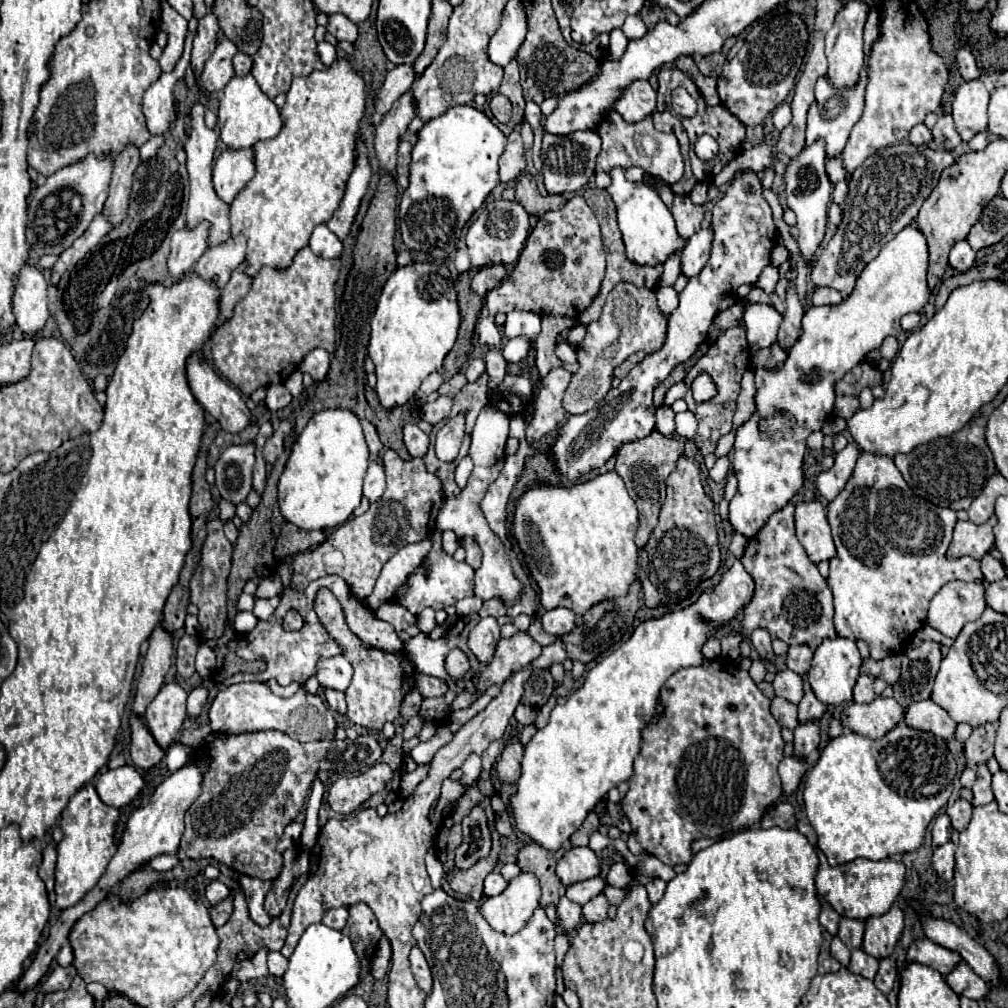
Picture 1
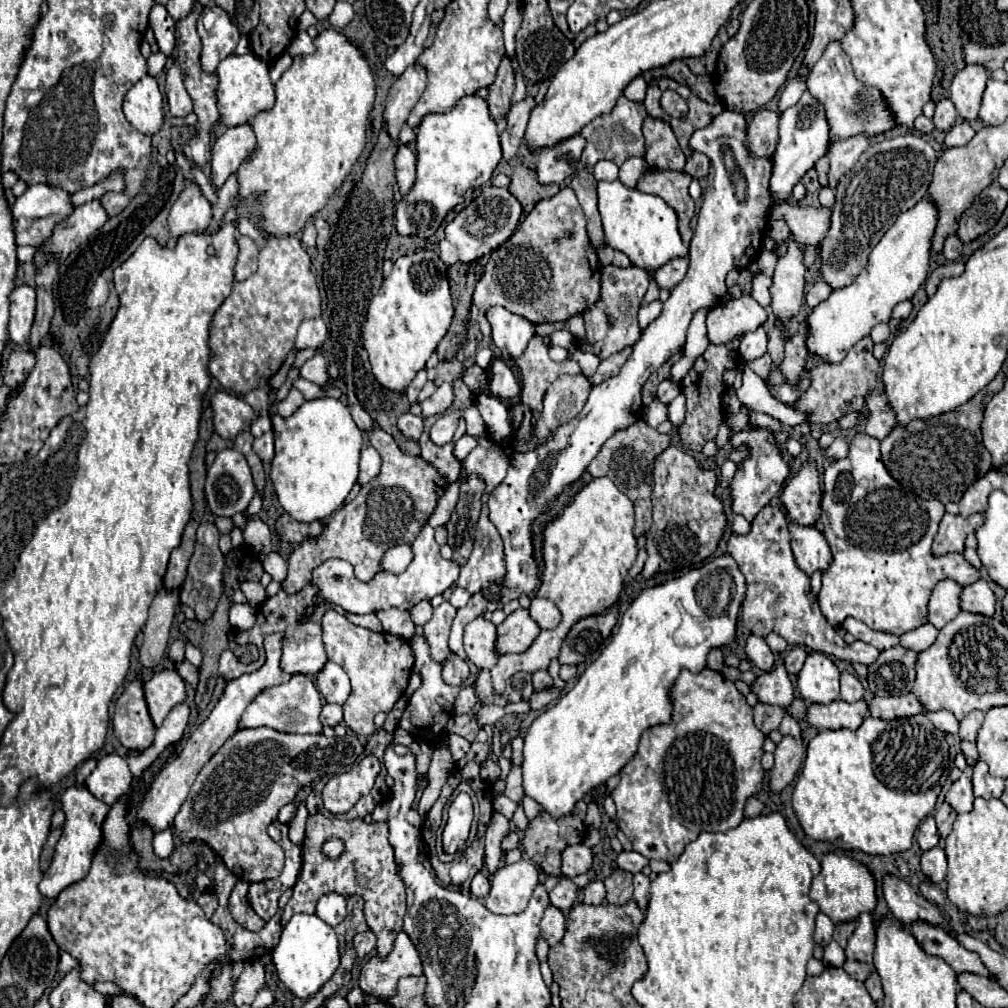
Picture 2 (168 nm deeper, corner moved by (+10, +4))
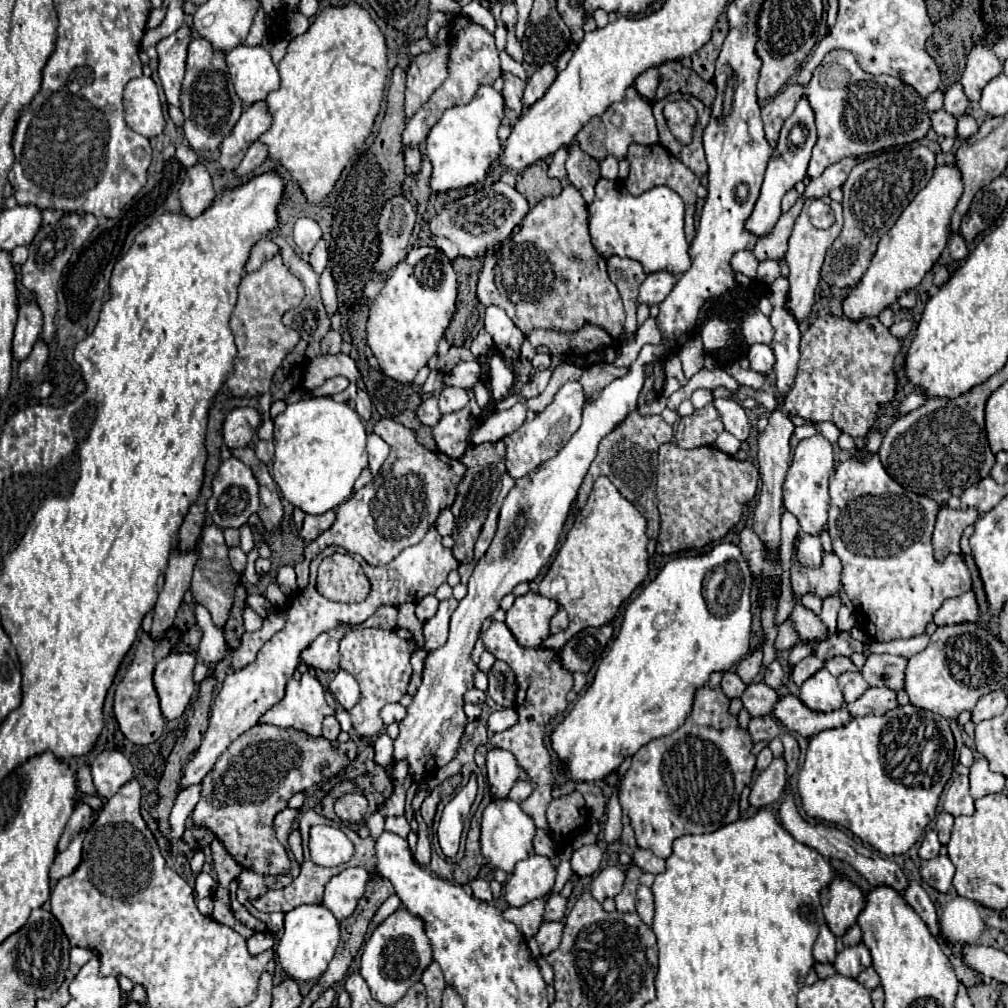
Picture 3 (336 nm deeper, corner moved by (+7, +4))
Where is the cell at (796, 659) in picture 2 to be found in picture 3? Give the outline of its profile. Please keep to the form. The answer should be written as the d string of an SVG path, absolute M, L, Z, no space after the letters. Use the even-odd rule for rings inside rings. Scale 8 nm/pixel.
M810 654L808 658L804 658L802 662L798 662L794 668L792 668L792 680L796 682L796 686L802 686L810 676L814 676L820 668L824 666L822 660L818 660L814 654Z

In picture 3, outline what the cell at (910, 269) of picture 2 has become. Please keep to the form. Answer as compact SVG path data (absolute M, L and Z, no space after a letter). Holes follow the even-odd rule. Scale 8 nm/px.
M942 164L934 168L926 188L920 190L908 208L900 214L896 224L880 238L878 250L858 286L852 288L844 300L844 316L860 320L862 316L878 316L886 306L892 306L902 292L908 292L920 284L924 274L940 258L950 228L950 216L962 196L962 174L956 164Z

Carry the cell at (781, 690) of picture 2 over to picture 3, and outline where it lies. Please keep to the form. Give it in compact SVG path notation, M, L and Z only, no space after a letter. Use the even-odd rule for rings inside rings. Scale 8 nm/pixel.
M762 682L750 684L742 694L742 704L744 704L744 710L748 710L750 718L770 714L776 700L778 700L778 692L774 692L772 688L766 688L766 684Z

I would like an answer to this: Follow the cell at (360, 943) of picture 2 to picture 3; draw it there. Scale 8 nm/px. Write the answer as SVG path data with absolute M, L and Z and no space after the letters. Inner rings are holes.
M392 894L392 896L390 896L390 898L380 906L380 910L376 912L376 916L374 916L374 920L372 920L374 926L378 926L382 920L386 920L386 916L390 916L392 912L396 912L396 910L400 908L400 904L402 904L402 900L400 900L398 896Z

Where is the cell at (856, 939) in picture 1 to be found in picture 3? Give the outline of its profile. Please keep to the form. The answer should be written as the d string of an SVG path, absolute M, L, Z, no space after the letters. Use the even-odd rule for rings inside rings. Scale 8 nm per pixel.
M854 924L844 936L842 936L842 942L844 946L856 946L862 942L862 930L858 928L858 924Z

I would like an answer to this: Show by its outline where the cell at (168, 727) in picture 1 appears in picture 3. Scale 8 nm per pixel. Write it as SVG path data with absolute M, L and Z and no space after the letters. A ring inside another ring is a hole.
M176 652L156 664L154 686L160 698L160 708L166 720L180 718L196 690L192 672L196 656L192 652Z

